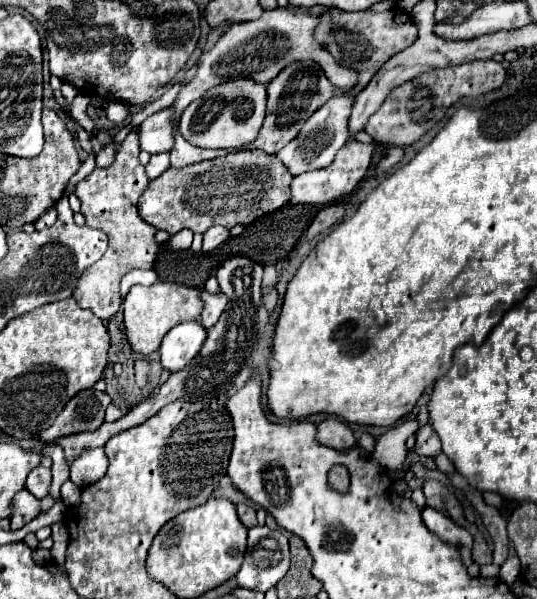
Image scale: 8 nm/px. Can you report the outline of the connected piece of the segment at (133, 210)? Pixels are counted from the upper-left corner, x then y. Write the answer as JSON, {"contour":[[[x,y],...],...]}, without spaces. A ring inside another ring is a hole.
{"contour":[[[131,130],[123,144],[117,146],[117,158],[109,168],[95,168],[83,182],[77,186],[77,198],[81,202],[81,214],[87,220],[89,228],[99,228],[109,236],[109,248],[101,260],[91,264],[79,278],[73,298],[81,308],[91,310],[97,318],[109,320],[121,306],[119,282],[123,274],[135,268],[153,268],[155,258],[161,246],[155,240],[157,228],[147,224],[137,216],[137,202],[145,192],[149,178],[145,168],[139,164],[139,134]]]}

